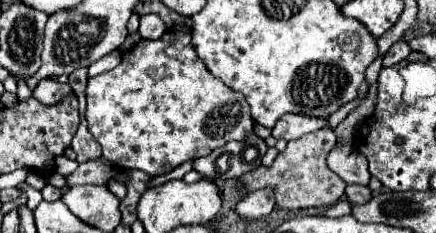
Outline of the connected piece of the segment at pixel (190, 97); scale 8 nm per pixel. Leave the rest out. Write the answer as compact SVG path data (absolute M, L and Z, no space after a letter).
M167 30L167 32L165 32L161 38L157 38L157 40L141 40L141 42L137 42L129 52L123 52L121 62L119 62L113 70L103 72L103 74L91 78L91 80L87 82L87 114L85 114L85 118L87 118L89 132L91 132L93 138L101 144L101 148L103 148L103 158L105 158L107 162L111 162L111 164L117 166L117 168L141 170L141 172L147 172L147 174L151 174L151 176L167 174L167 172L171 172L173 168L177 168L179 164L183 164L183 162L187 162L187 160L195 160L195 158L207 156L211 150L215 150L215 148L227 144L229 140L241 140L241 138L245 138L247 134L253 132L253 118L251 118L251 114L249 114L249 106L247 106L245 98L243 98L239 92L235 92L233 88L225 86L219 78L215 78L215 76L207 70L205 62L195 54L195 46L193 46L193 42L191 42L191 34L189 34L189 32L177 32L177 30Z

